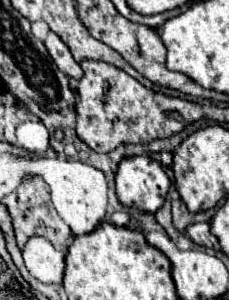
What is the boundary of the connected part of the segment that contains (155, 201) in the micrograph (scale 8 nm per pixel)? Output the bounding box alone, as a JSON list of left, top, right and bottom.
[115,154,171,212]

